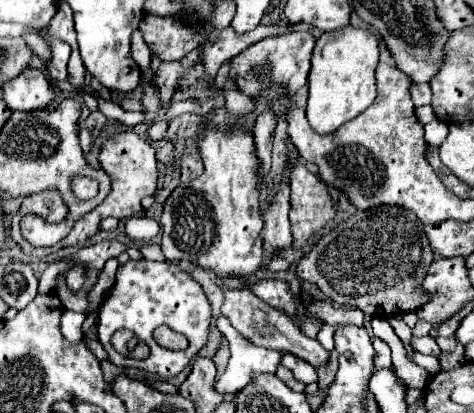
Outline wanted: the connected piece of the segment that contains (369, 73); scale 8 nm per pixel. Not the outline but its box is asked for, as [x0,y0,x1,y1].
[307,26,379,134]

